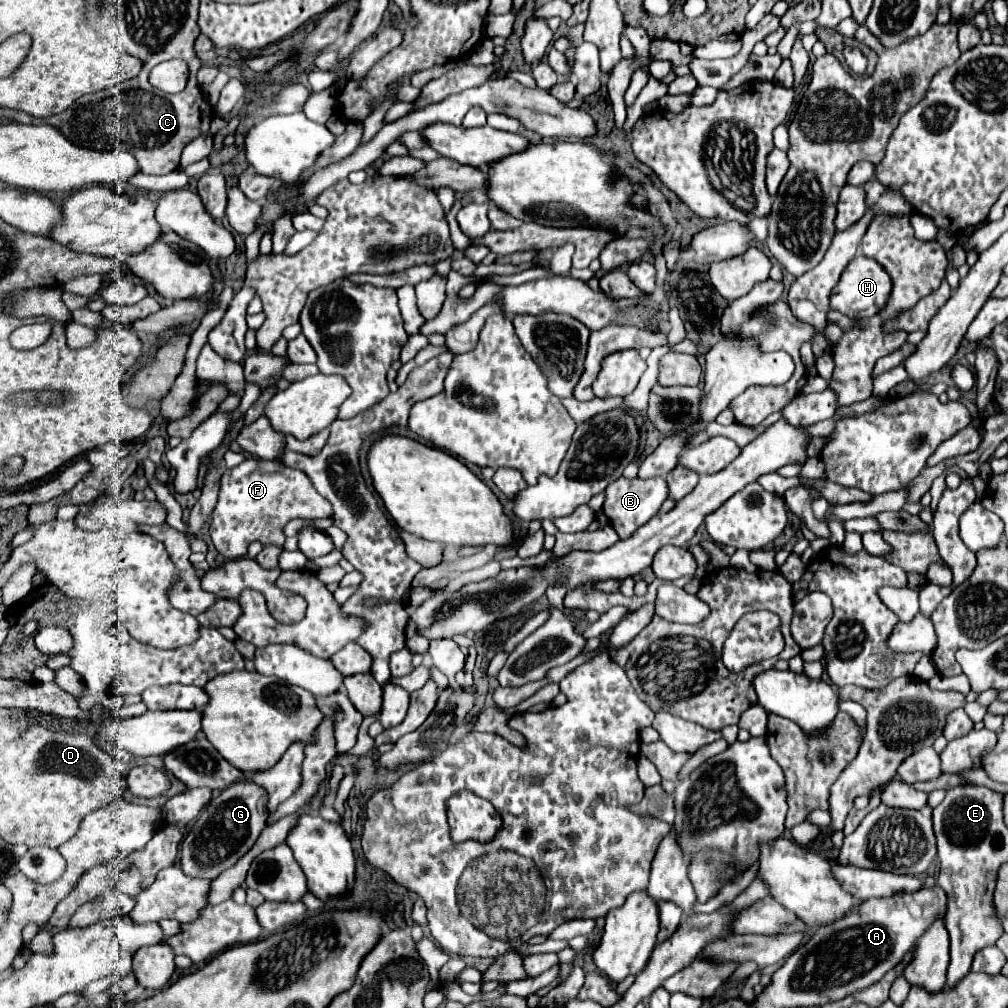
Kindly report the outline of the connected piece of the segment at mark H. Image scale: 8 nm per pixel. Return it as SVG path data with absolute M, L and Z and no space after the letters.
M856 255L844 269L838 285L834 287L830 295L830 307L844 313L850 319L868 319L868 317L874 317L886 305L890 291L892 291L892 279L886 273L886 269L880 267L870 257Z

